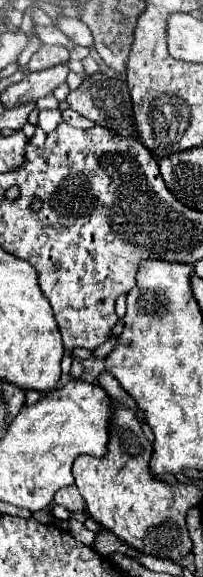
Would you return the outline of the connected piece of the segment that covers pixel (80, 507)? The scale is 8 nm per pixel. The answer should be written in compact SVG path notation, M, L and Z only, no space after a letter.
M76 485L62 487L62 489L54 495L54 503L64 505L70 513L74 513L74 511L84 511L84 499L80 497Z

